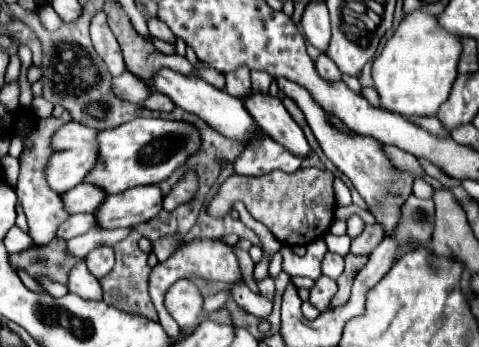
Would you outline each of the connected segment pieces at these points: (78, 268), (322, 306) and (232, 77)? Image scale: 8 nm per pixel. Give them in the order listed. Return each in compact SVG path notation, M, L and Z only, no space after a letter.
M80 262L72 268L70 278L68 278L68 290L72 294L78 294L84 300L102 300L100 282L88 272L84 262Z
M320 276L314 286L310 288L310 302L320 310L328 310L328 304L330 304L330 298L336 294L338 286L336 286L336 280L332 278L326 278L326 276Z
M236 68L236 72L226 74L226 92L238 98L244 98L252 90L250 86L250 70L248 68Z

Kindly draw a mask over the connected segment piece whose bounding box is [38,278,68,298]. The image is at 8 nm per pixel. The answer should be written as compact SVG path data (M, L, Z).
M40 278L38 280L52 296L56 296L56 298L60 298L60 296L64 296L68 290L66 290L66 286L60 286L60 284L56 284L56 282L52 282L52 280L48 280L48 278Z

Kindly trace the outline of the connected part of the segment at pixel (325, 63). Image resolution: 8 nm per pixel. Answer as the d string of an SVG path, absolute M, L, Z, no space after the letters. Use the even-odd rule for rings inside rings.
M320 54L320 56L318 56L318 60L316 60L316 70L318 70L318 74L320 74L322 78L332 80L332 82L340 80L340 76L342 76L342 72L338 70L338 66L336 66L326 54Z

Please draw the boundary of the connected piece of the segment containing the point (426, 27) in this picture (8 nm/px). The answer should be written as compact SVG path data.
M412 12L404 16L372 64L374 88L382 106L402 116L436 116L440 104L448 98L452 82L458 74L456 64L460 52L460 38L442 30L436 22L436 16L428 16L424 12Z

